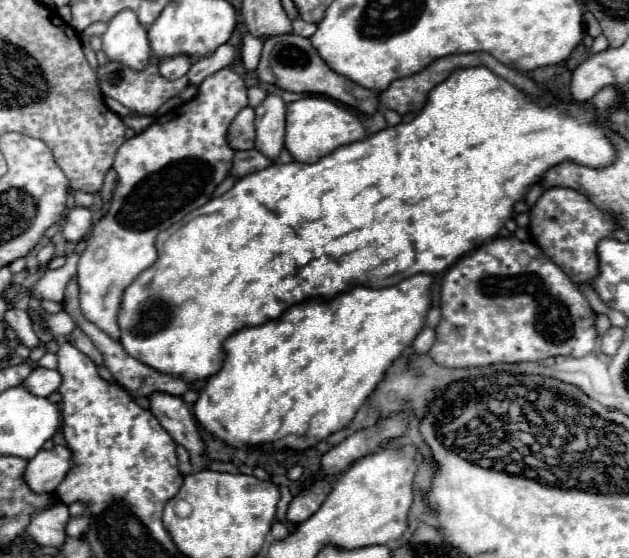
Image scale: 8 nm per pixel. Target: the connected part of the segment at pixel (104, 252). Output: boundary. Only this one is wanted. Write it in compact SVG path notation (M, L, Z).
M228 68L215 72L213 80L211 76L207 76L207 80L203 80L203 84L199 86L195 98L177 106L171 112L169 120L167 120L167 114L161 118L155 118L149 128L125 140L123 146L117 150L113 168L119 180L117 180L117 188L111 200L111 208L93 226L91 236L87 238L87 248L81 254L79 264L77 264L81 312L89 322L99 326L105 334L109 334L115 340L119 338L117 312L121 308L123 292L143 270L155 264L157 234L167 230L171 224L183 220L183 216L203 206L207 200L211 200L215 188L231 172L235 150L227 142L227 128L233 122L233 118L239 114L239 110L247 106L247 86L243 78L243 74L237 74Z

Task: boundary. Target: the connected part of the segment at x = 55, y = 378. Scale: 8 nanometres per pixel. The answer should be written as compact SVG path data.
M35 368L31 372L31 376L23 382L33 394L37 396L49 396L51 392L55 392L61 384L61 374L57 370L47 370L47 368Z

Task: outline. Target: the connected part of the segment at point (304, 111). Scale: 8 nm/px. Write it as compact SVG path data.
M307 96L287 106L287 134L285 146L297 162L313 164L319 158L331 154L335 148L343 144L351 144L363 140L367 136L365 126L357 118L357 114L343 104L337 104L325 96Z

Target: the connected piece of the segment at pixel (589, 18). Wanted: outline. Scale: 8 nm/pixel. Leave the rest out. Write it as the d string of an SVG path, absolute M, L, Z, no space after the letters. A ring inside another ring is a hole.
M585 12L583 14L583 22L585 22L585 28L587 28L587 34L589 36L599 36L601 34L601 26L599 26L599 22L595 20L595 16L591 14L591 12Z

